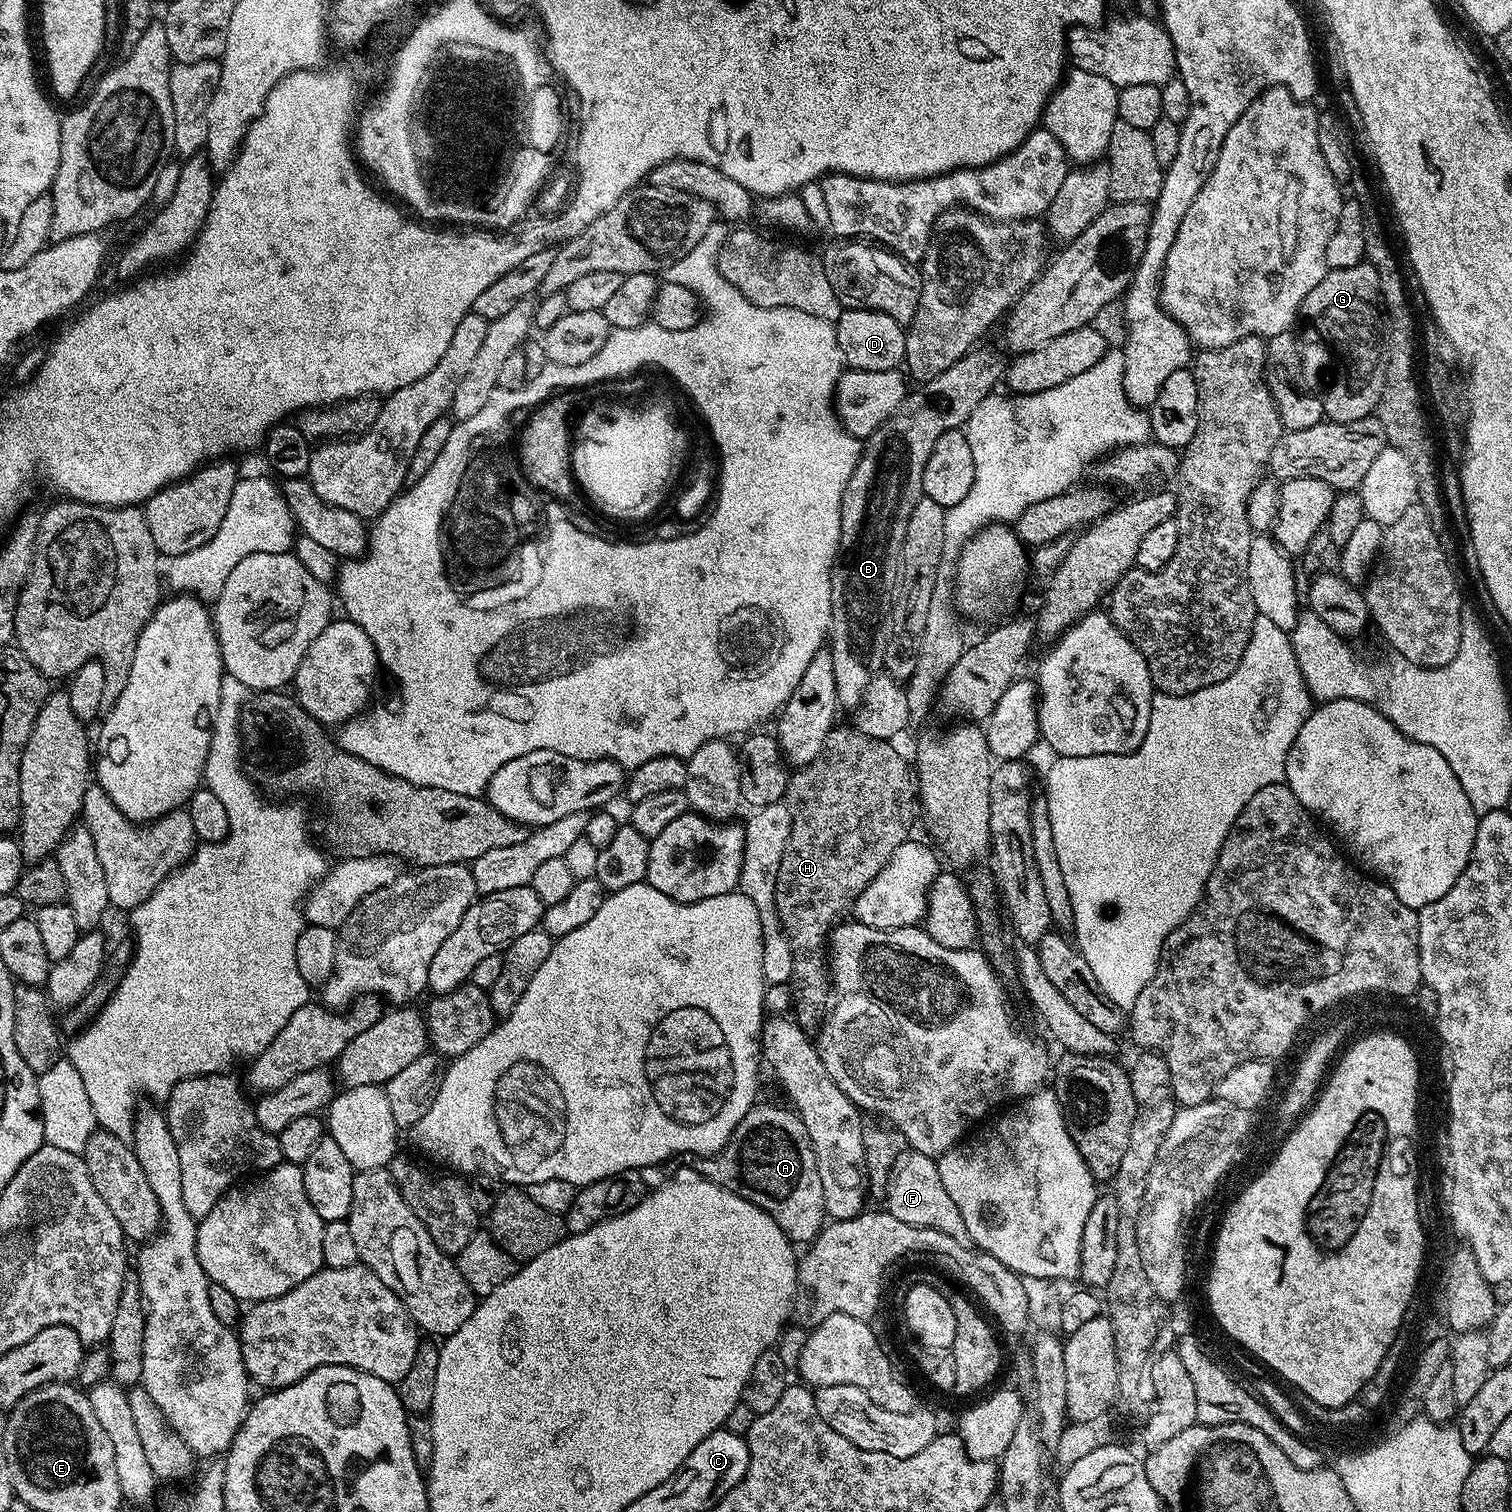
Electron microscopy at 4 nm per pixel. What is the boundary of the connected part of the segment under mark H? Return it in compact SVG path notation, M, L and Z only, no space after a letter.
M833 726L830 734L826 734L826 746L822 746L822 754L814 762L795 769L788 777L790 838L786 842L786 854L782 854L776 883L776 909L794 958L791 1011L796 1025L809 1034L819 1033L834 1000L830 964L826 959L830 933L841 923L840 915L851 909L858 894L878 878L878 870L890 862L894 850L910 838L912 808L914 812L914 776L909 761L907 764L895 748L897 745L870 738L854 726L840 727Z

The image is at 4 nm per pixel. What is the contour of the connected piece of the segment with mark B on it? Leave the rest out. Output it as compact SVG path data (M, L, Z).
M981 346L973 347L972 351L967 352L962 359L954 362L954 366L950 366L950 370L942 370L942 374L938 374L938 378L933 380L923 381L922 386L917 390L909 391L907 398L902 402L902 406L895 412L887 422L878 430L874 430L872 436L867 437L866 443L863 445L860 461L854 466L854 474L850 474L850 482L846 482L846 490L842 494L842 510L840 511L840 550L836 554L836 562L832 565L832 593L830 594L830 602L832 603L832 626L830 629L830 651L834 658L834 682L836 683L836 702L841 709L849 708L855 710L859 708L861 702L864 701L864 696L868 693L870 682L878 675L884 667L884 655L886 654L886 634L888 633L888 619L890 618L890 610L892 602L896 595L898 587L898 577L900 575L900 555L902 554L902 546L906 538L906 522L910 522L910 513L914 511L914 502L918 502L921 496L924 495L924 487L922 486L922 474L926 470L926 461L930 459L930 450L934 450L934 442L938 442L938 438L942 438L942 434L946 434L955 428L963 429L968 423L970 414L974 414L974 410L978 406L978 402L982 402L982 398L993 395L997 391L996 383L999 385L1004 378L1004 370L1006 367L1006 356L1003 351L995 352L992 348L980 348Z

